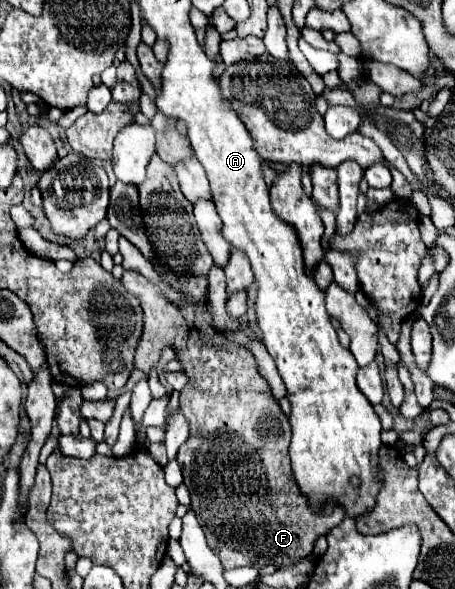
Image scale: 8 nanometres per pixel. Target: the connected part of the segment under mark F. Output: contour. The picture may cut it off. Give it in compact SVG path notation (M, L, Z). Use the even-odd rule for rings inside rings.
M121 181L115 183L115 187L111 189L107 219L113 229L121 231L121 235L129 239L135 247L139 247L143 257L153 263L153 269L159 275L161 283L189 297L183 305L177 305L169 301L167 297L163 297L159 287L147 281L139 273L127 273L121 279L125 289L139 297L141 309L145 313L145 329L143 329L139 347L135 351L135 367L149 375L153 368L159 368L161 351L165 347L171 347L175 351L175 357L179 359L179 363L189 373L195 385L195 387L183 389L181 393L181 413L191 425L191 435L179 447L177 461L183 469L185 485L191 493L191 509L195 511L199 525L205 531L209 547L213 549L213 553L217 553L225 569L247 567L247 565L293 565L309 557L313 553L311 543L315 545L315 541L321 535L325 535L329 529L339 525L345 513L335 511L323 517L323 515L313 515L311 509L307 507L307 497L299 491L291 473L291 465L289 465L289 453L287 453L287 445L291 441L289 421L279 409L277 399L271 395L269 383L259 375L253 353L245 349L243 345L227 339L221 331L215 329L213 317L205 309L209 279L207 277L177 277L175 273L169 273L165 265L157 265L157 255L153 253L153 247L149 245L149 237L141 221L139 193L135 185L125 185Z

